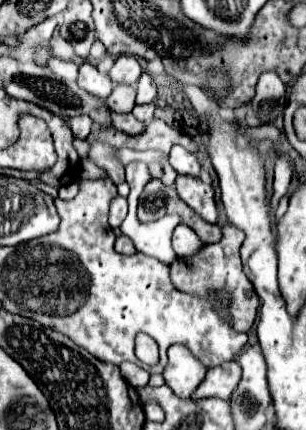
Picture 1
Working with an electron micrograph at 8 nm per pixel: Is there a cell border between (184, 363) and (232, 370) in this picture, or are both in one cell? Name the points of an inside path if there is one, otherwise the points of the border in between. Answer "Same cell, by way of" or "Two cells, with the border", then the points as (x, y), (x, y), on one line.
Two cells, with the border (190, 399), (197, 386), (204, 380), (208, 369)

